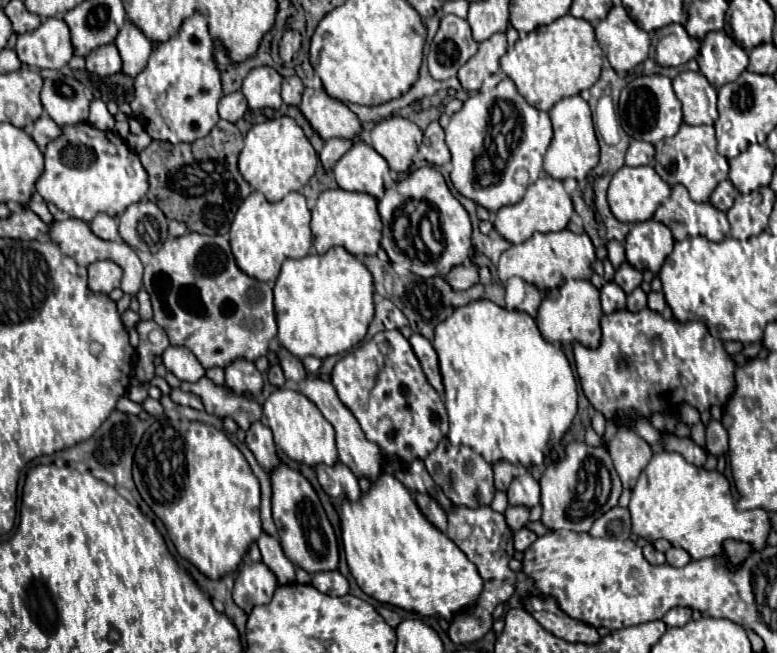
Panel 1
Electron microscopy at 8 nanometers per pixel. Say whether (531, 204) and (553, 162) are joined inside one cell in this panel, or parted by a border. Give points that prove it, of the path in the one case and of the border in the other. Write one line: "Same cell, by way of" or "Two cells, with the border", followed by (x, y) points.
Two cells, with the border (543, 172), (547, 173), (549, 176), (551, 176), (551, 178), (555, 178), (555, 180), (565, 182)

